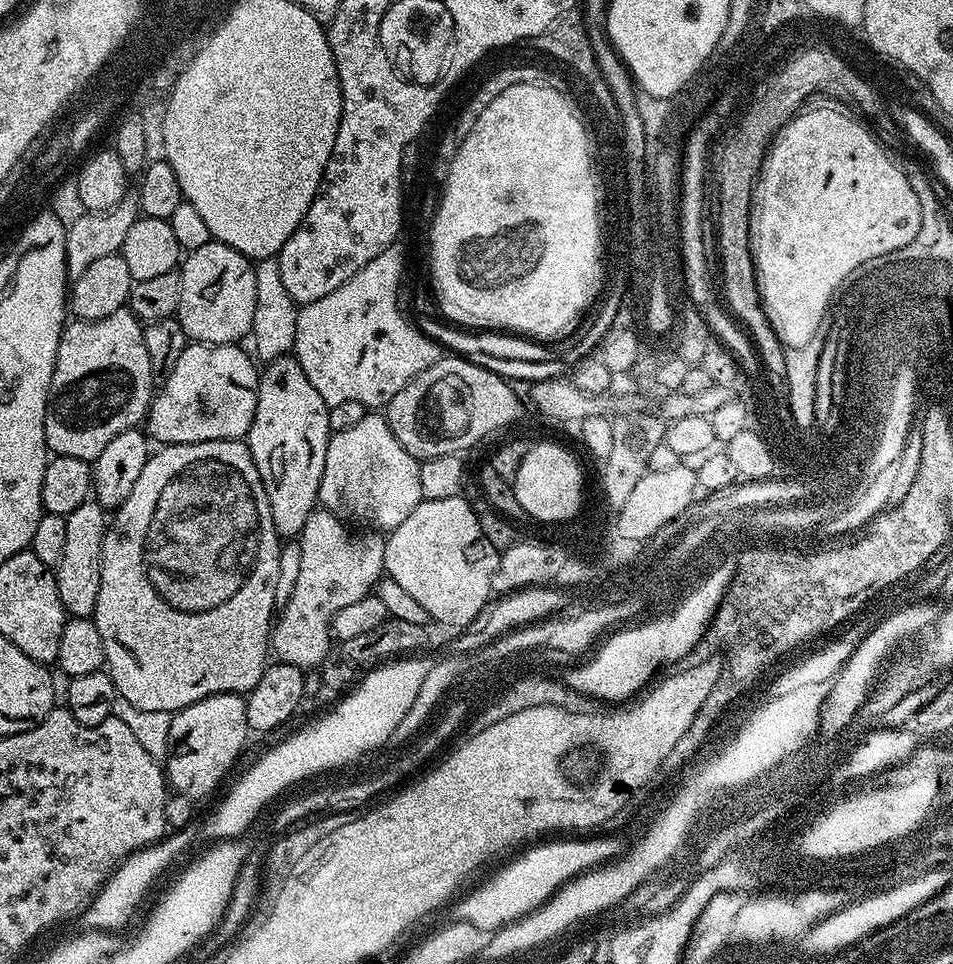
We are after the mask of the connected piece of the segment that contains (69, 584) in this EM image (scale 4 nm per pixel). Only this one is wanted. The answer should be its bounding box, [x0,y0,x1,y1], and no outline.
[54,502,105,618]

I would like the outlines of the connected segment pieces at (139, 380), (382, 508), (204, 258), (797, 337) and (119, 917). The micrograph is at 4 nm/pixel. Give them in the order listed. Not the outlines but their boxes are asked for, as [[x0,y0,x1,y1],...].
[[46,308,153,462],[317,412,423,532],[178,239,256,344],[750,111,921,348],[81,833,186,931]]

